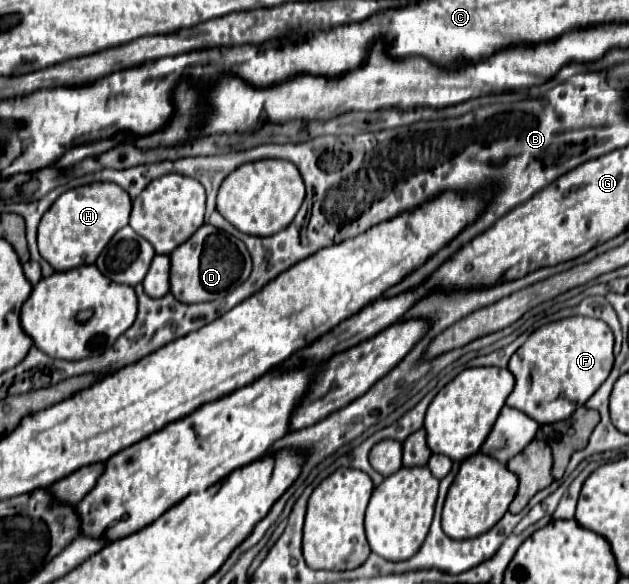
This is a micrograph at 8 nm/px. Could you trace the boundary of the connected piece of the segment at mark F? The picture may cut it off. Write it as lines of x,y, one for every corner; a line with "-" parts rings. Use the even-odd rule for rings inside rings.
567,317
533,331
511,355
509,371
515,375
515,389
507,405
527,413
539,425
563,421
601,387
613,367
613,331
601,319

